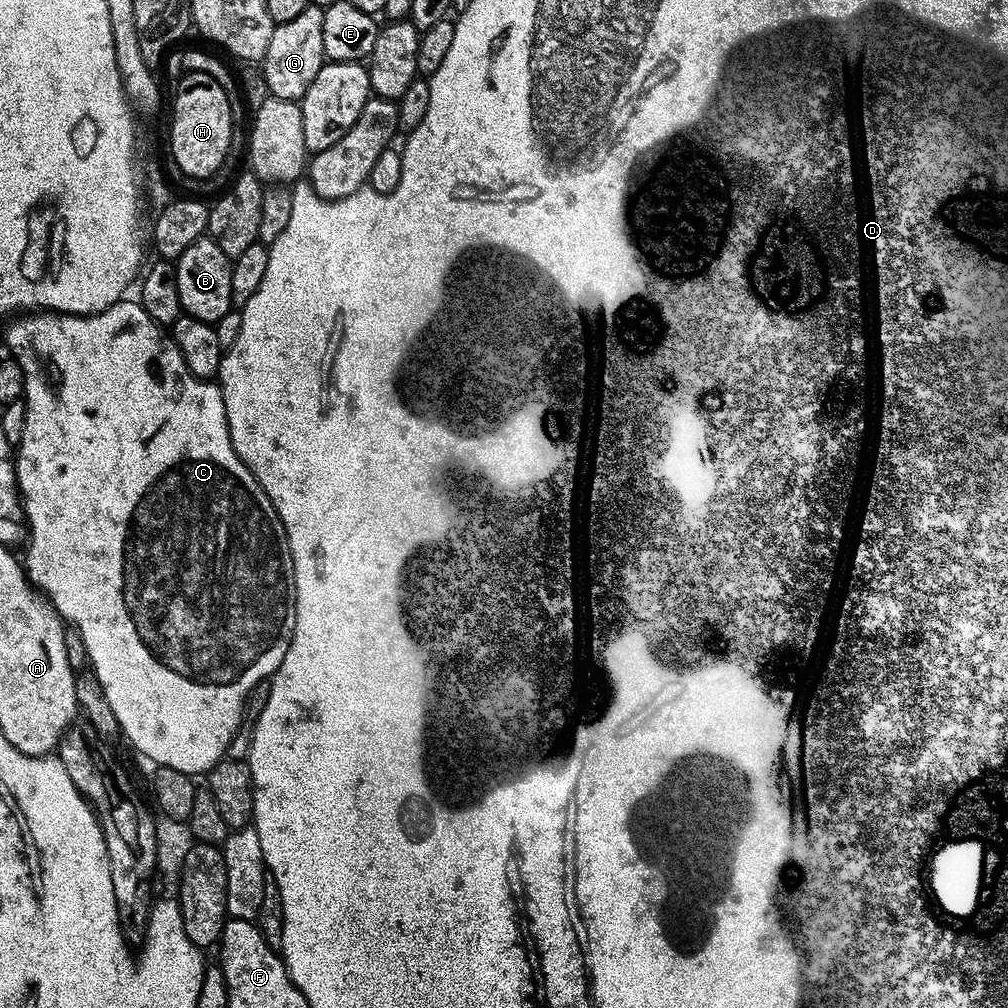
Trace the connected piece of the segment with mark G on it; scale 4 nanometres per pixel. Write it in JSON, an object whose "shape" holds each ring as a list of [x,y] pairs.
{"shape":[[[310,6],[298,14],[298,18],[290,18],[290,22],[275,25],[270,34],[270,46],[266,46],[266,54],[262,61],[262,71],[266,78],[269,93],[277,100],[300,101],[310,90],[310,82],[318,78],[318,70],[326,63],[322,46],[322,18],[324,9]]]}

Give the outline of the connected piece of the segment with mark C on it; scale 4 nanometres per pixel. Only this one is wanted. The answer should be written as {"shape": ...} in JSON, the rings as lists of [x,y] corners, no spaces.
{"shape":[[[122,298],[117,304],[112,304],[106,310],[95,312],[92,316],[70,316],[63,312],[49,312],[36,310],[31,314],[20,314],[11,321],[12,325],[4,332],[4,340],[8,343],[11,355],[22,366],[24,375],[24,425],[22,436],[14,448],[14,463],[16,466],[16,482],[24,509],[24,519],[30,539],[27,541],[28,549],[22,555],[22,567],[31,583],[46,597],[49,604],[56,609],[61,621],[67,622],[78,634],[81,635],[85,644],[87,663],[91,671],[95,672],[102,690],[106,694],[106,702],[110,702],[110,710],[114,710],[114,718],[118,718],[120,732],[125,736],[138,751],[153,760],[153,765],[161,768],[173,768],[189,774],[207,773],[227,753],[228,743],[235,735],[236,729],[242,724],[242,713],[245,711],[245,700],[250,690],[256,683],[271,677],[276,668],[282,662],[286,650],[292,641],[294,626],[296,625],[296,575],[294,574],[294,562],[290,554],[290,546],[286,538],[286,530],[282,526],[282,518],[278,510],[274,510],[274,502],[262,490],[262,486],[254,478],[252,471],[244,465],[242,458],[232,445],[230,430],[226,422],[226,406],[220,393],[220,385],[216,382],[199,380],[186,366],[178,346],[172,340],[171,335],[161,325],[154,323],[150,314],[135,299]]]}

